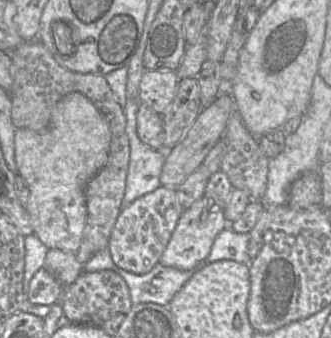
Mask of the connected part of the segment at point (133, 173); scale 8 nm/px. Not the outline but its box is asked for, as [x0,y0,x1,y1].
[121,98,166,211]

